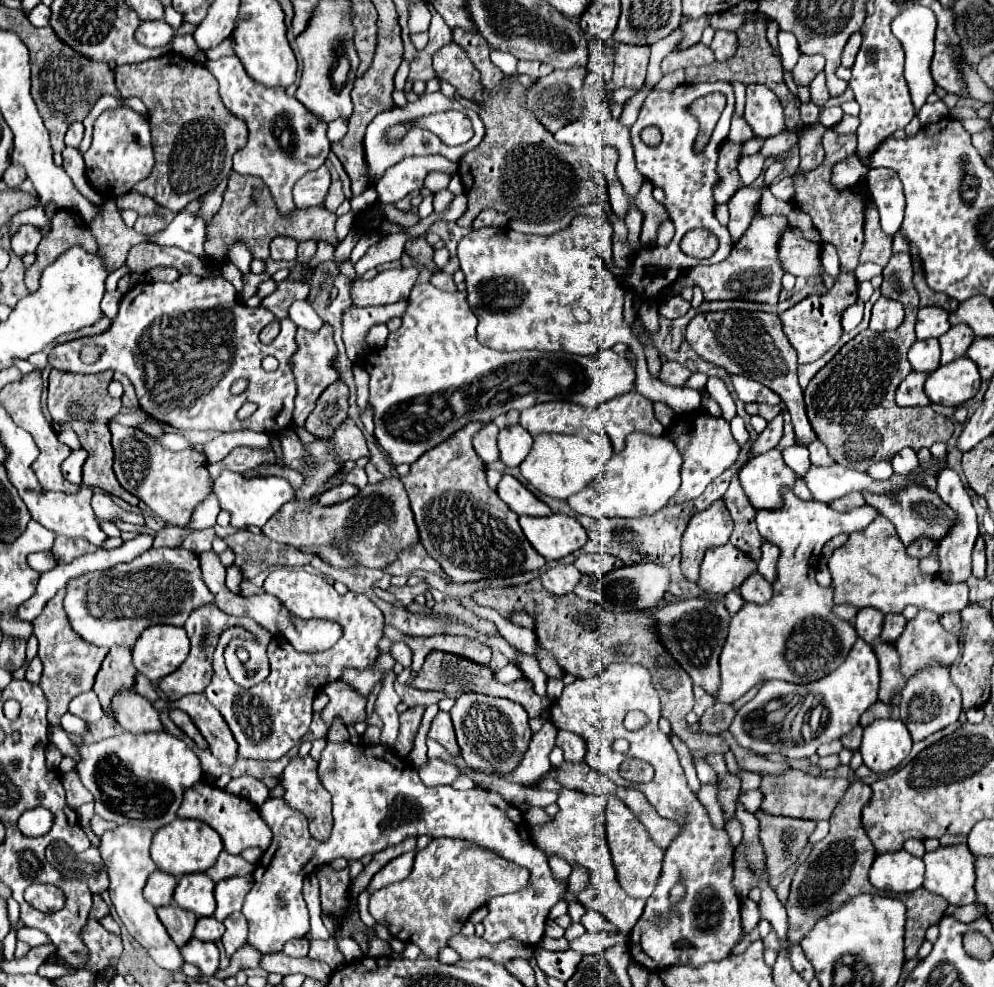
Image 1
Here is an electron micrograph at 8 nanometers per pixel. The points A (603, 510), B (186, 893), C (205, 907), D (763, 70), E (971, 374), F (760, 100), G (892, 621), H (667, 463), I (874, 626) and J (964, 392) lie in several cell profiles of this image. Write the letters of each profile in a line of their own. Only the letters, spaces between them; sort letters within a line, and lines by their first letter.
A H
B C
D
E J
F
G
I

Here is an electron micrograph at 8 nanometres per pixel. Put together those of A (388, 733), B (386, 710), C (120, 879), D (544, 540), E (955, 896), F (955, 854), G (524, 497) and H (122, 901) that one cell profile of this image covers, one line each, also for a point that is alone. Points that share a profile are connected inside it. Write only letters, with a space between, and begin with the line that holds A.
A B
C H
D
E F
G

